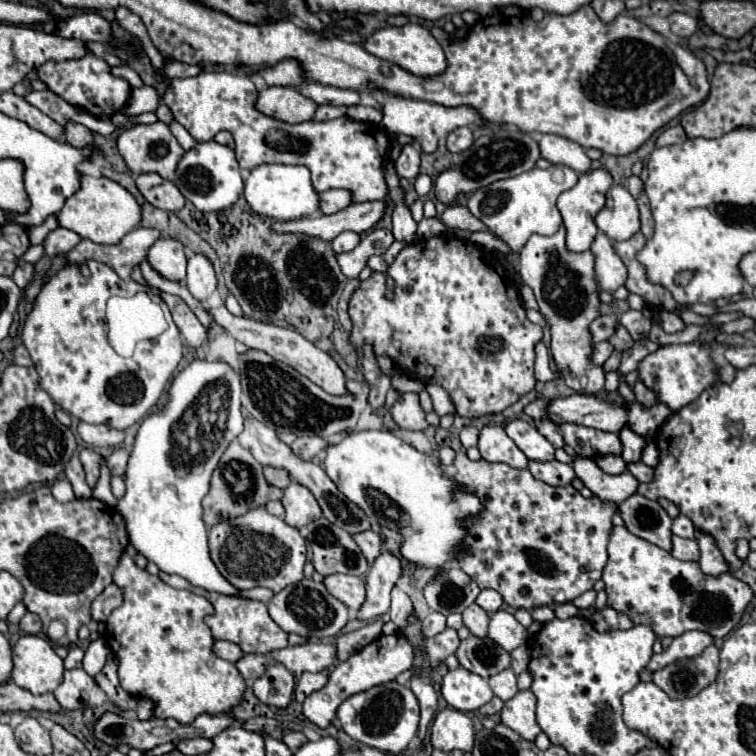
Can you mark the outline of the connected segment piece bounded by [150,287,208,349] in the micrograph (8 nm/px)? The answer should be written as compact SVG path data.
M150 287L150 291L156 293L156 295L160 295L160 297L164 299L164 303L168 305L168 309L170 309L170 313L172 313L172 319L174 319L174 323L176 323L176 327L178 327L182 339L186 341L186 345L198 349L198 347L206 341L208 333L206 333L206 329L200 325L200 321L198 321L196 315L192 313L192 309L190 309L180 297L176 297L176 295L162 293L162 291L154 289L154 287Z

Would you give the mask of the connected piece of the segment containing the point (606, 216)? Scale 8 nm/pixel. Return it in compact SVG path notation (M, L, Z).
M622 185L606 193L606 205L596 215L596 225L612 241L626 241L640 231L640 213L634 197Z

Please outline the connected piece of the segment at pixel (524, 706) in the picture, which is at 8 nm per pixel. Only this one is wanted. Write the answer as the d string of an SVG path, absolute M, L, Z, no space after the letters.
M520 691L512 699L504 703L500 711L500 721L514 729L520 737L534 741L536 735L542 731L536 723L536 697L532 691Z

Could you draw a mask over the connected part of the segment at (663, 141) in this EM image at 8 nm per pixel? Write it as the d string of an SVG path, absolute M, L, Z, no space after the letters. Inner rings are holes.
M680 125L676 127L668 127L662 131L662 135L658 137L658 147L664 147L664 145L674 145L674 143L684 143L688 137L684 133L684 129Z

